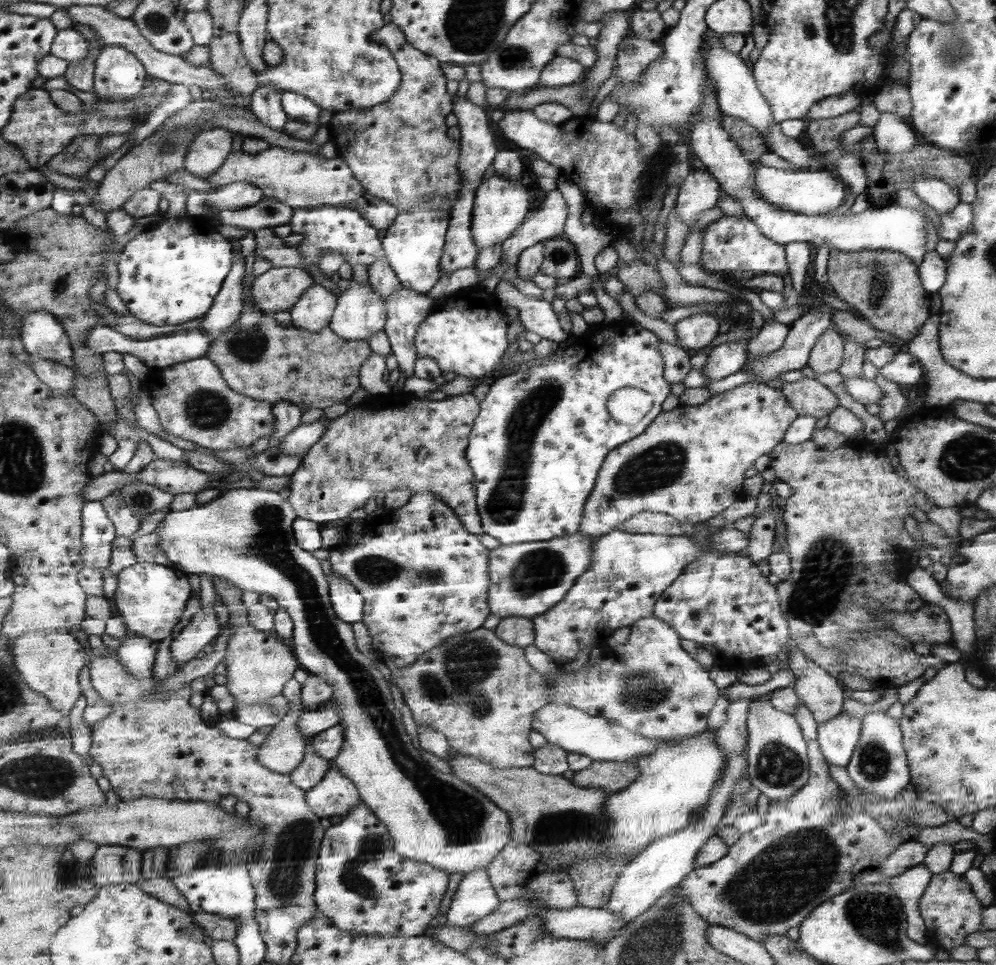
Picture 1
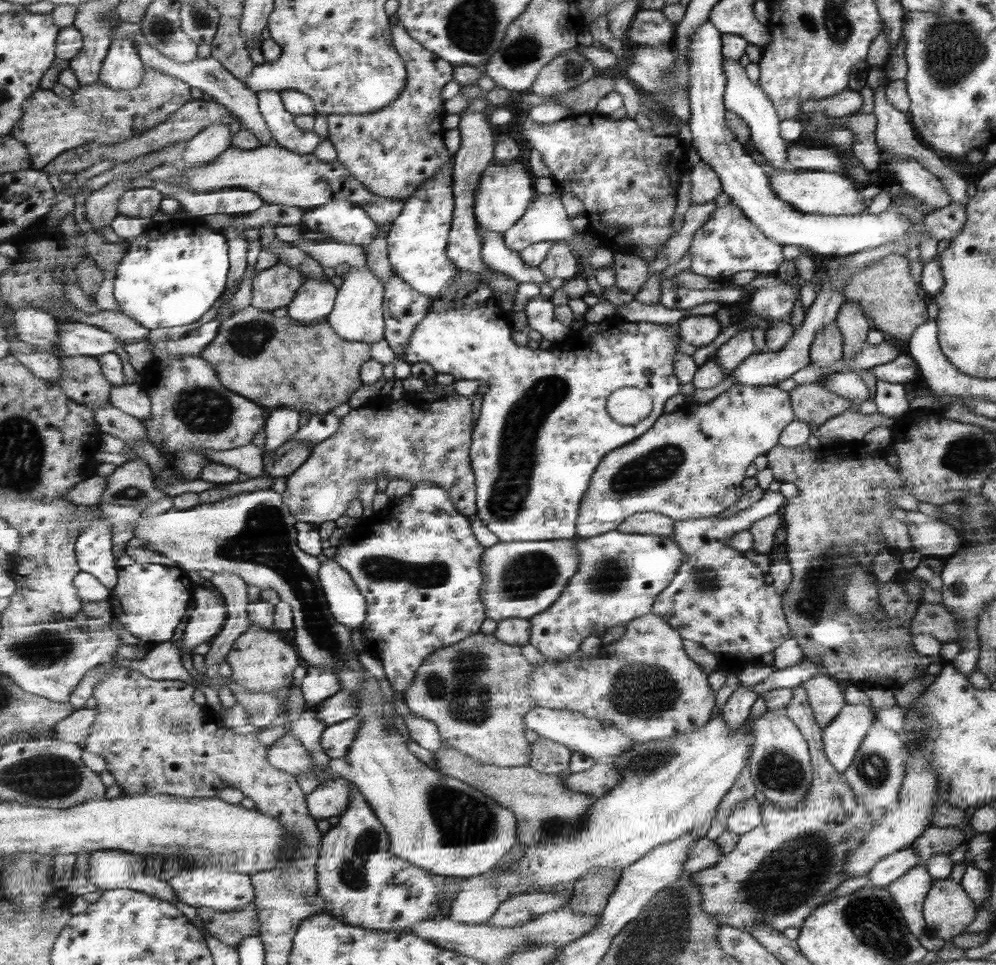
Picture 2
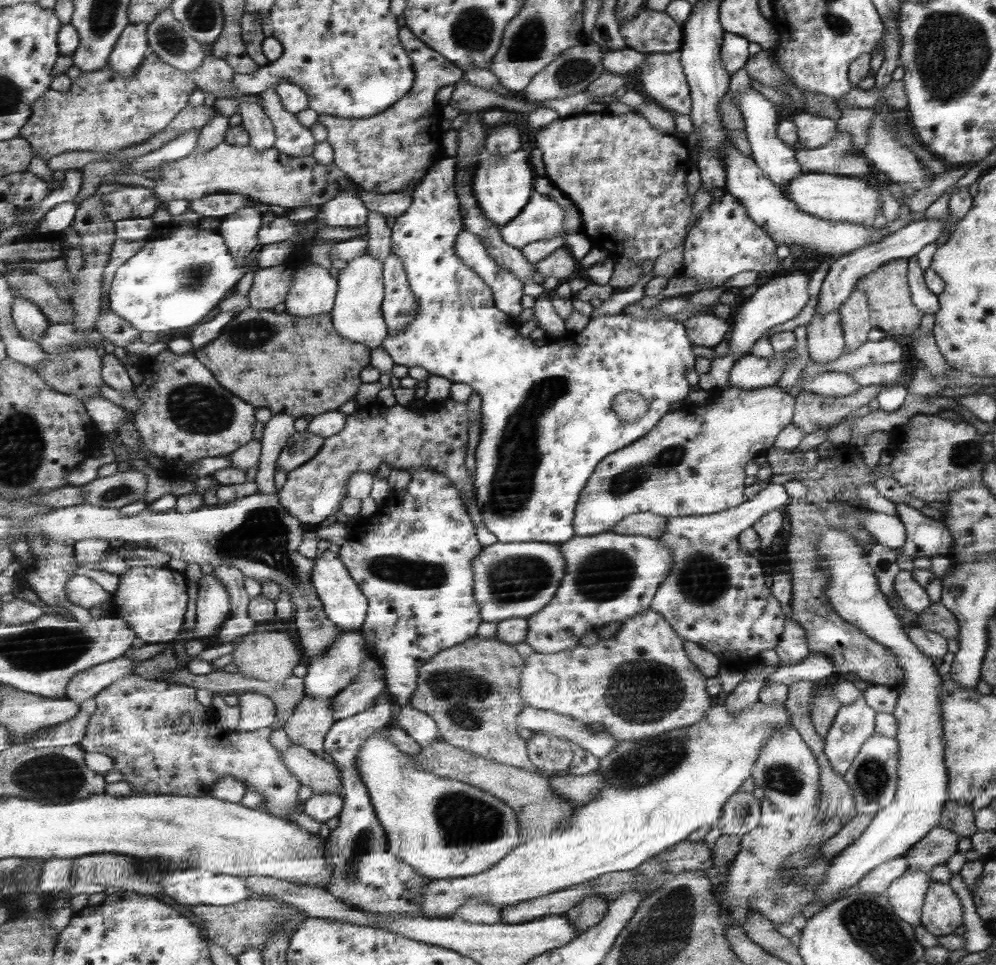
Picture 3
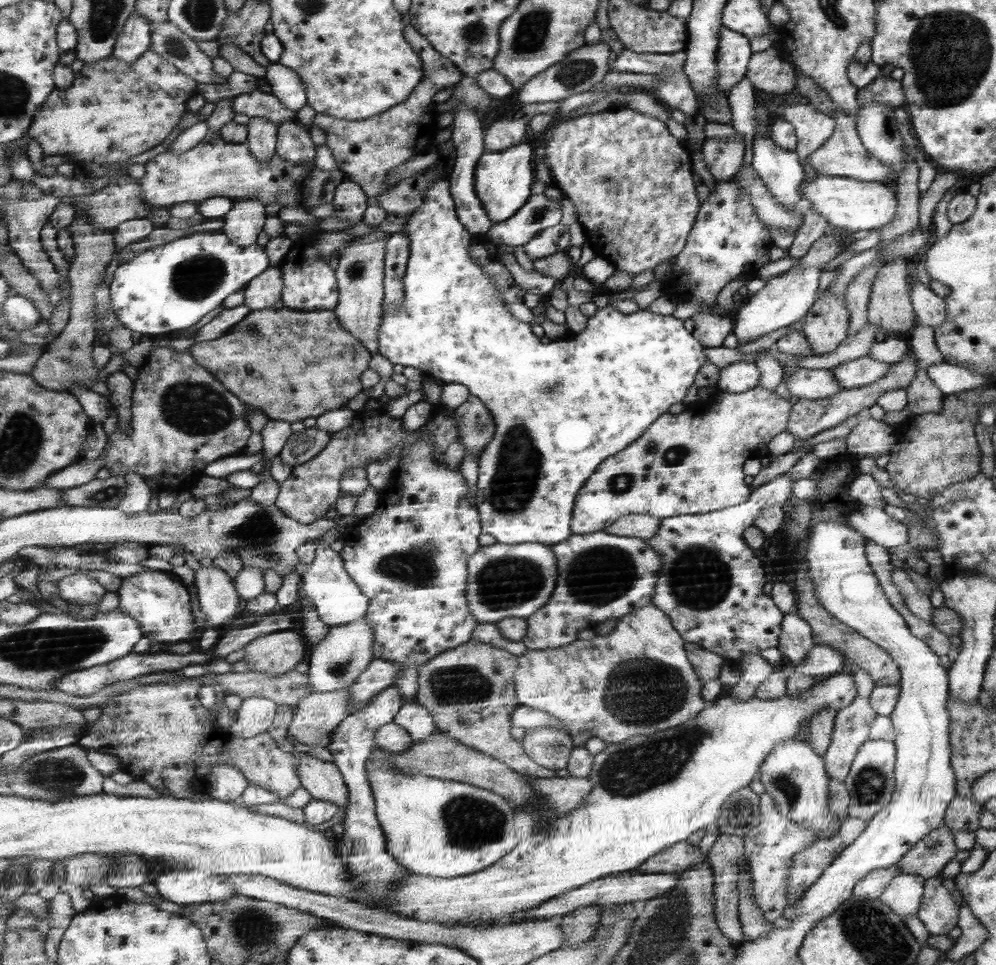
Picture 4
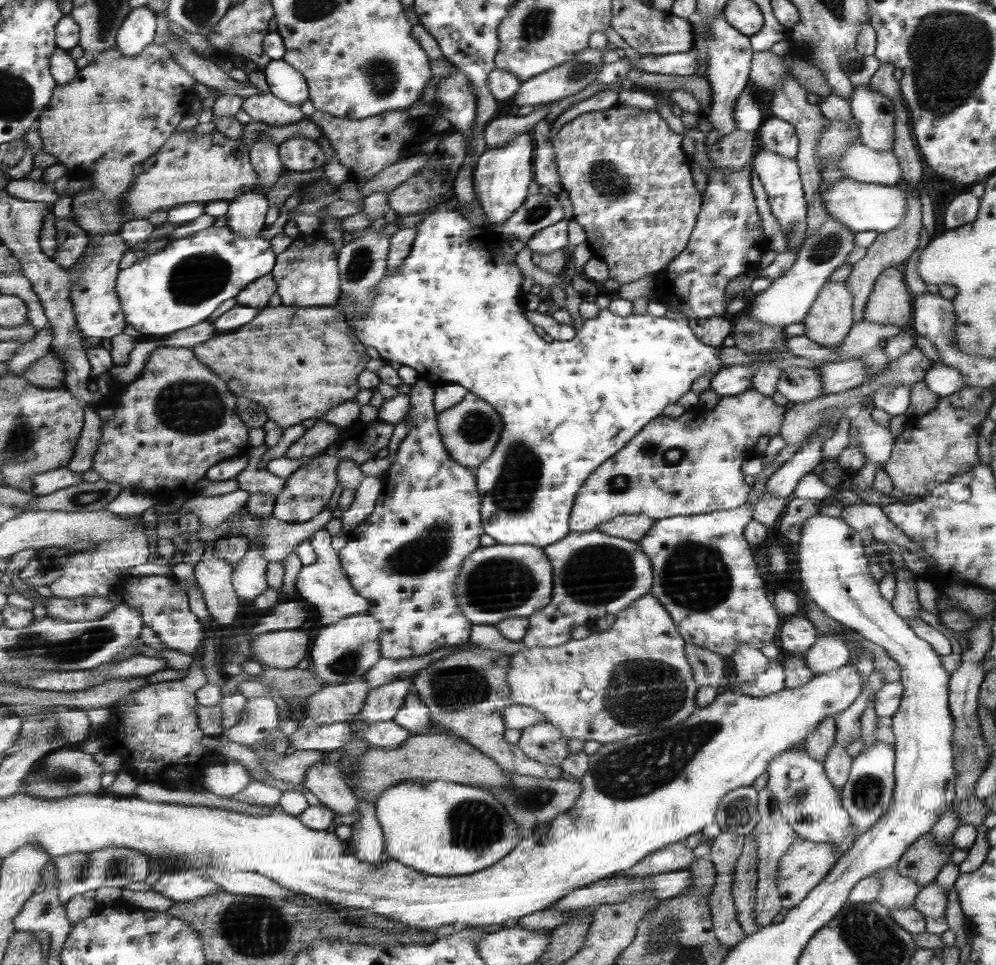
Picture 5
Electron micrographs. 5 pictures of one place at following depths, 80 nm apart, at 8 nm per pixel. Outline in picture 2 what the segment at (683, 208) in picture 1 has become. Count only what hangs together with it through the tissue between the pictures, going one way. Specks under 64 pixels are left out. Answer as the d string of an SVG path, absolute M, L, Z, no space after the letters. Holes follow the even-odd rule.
M699 161L689 170L689 202L690 206L701 205L703 202L714 201L721 193L721 184L713 168Z

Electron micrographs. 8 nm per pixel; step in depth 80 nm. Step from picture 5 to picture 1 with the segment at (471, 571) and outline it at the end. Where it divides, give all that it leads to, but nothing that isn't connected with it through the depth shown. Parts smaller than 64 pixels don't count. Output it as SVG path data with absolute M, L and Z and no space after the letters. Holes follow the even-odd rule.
M575 533L543 542L499 545L490 556L490 605L493 615L501 618L532 619L543 615L569 592L578 577L592 564L595 537Z

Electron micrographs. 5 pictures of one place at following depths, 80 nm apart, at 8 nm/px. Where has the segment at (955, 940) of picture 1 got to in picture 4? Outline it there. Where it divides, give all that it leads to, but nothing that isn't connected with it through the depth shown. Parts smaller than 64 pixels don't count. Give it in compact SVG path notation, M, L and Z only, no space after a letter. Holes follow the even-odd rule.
M939 876L924 881L924 891L916 917L930 935L946 935L951 928L955 928L958 907L952 895L953 891L940 883Z

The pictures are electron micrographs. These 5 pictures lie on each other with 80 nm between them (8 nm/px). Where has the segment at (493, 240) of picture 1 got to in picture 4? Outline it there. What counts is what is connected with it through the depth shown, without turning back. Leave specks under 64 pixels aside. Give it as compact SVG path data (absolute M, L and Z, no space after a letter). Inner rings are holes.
M523 141L501 152L486 152L480 158L476 170L477 195L487 210L487 215L495 223L514 217L531 197L530 190L534 175L531 160L533 160L531 148Z

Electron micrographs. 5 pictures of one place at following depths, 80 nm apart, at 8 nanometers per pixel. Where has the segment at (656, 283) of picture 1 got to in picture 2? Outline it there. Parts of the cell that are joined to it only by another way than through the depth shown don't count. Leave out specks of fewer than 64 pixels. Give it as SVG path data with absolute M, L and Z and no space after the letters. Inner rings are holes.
M614 253L612 259L615 273L614 285L625 294L637 294L649 276L648 266L632 254Z

